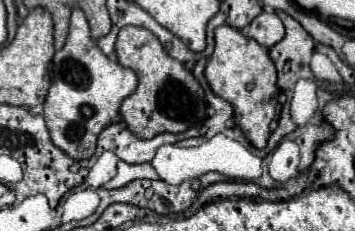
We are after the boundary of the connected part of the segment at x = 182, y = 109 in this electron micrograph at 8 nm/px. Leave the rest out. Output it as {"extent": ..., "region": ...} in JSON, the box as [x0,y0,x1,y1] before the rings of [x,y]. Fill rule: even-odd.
{"extent":[116,27,206,139],"region":[[[122,27],[116,39],[116,57],[122,67],[138,75],[138,87],[122,101],[120,115],[126,127],[140,139],[152,139],[158,133],[182,133],[206,117],[206,101],[200,83],[184,67],[184,63],[168,57],[160,41],[144,27]]]}

